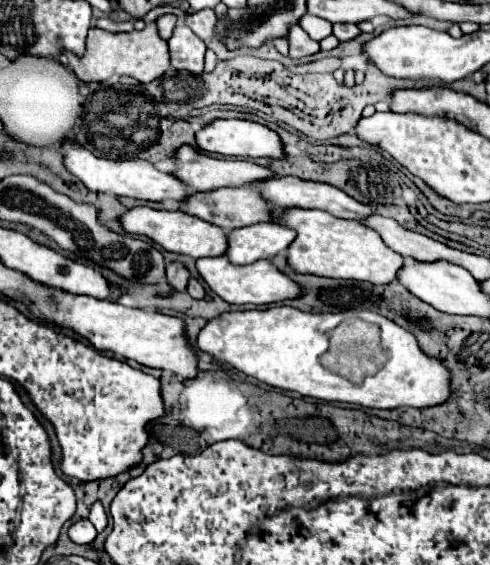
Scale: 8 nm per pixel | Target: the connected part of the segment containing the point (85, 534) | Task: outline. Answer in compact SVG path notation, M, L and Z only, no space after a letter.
M77 521L69 527L69 537L79 545L87 545L97 537L97 531L91 521Z

